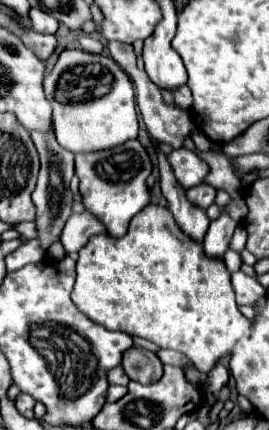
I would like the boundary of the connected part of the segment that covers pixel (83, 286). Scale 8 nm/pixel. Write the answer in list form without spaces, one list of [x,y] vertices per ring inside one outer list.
[[[149,204],[139,212],[139,216],[131,220],[129,232],[123,238],[111,240],[107,234],[97,234],[79,250],[77,282],[71,300],[95,324],[151,340],[161,348],[183,352],[201,372],[209,372],[221,358],[231,356],[235,342],[251,334],[251,322],[235,304],[231,274],[225,264],[207,258],[203,246],[187,238],[175,224],[171,212],[157,204]]]

